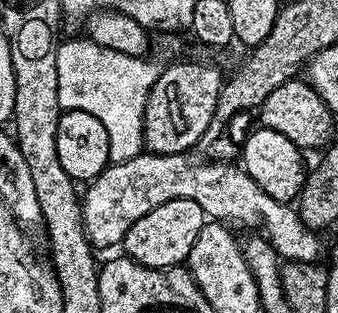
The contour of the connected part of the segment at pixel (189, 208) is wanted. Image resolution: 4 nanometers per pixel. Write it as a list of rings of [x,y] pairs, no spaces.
[[[186,198],[162,202],[162,206],[154,206],[150,214],[138,218],[138,222],[134,222],[130,230],[126,230],[122,248],[130,259],[138,261],[142,266],[174,268],[187,261],[190,250],[205,223],[206,217],[198,202]]]

